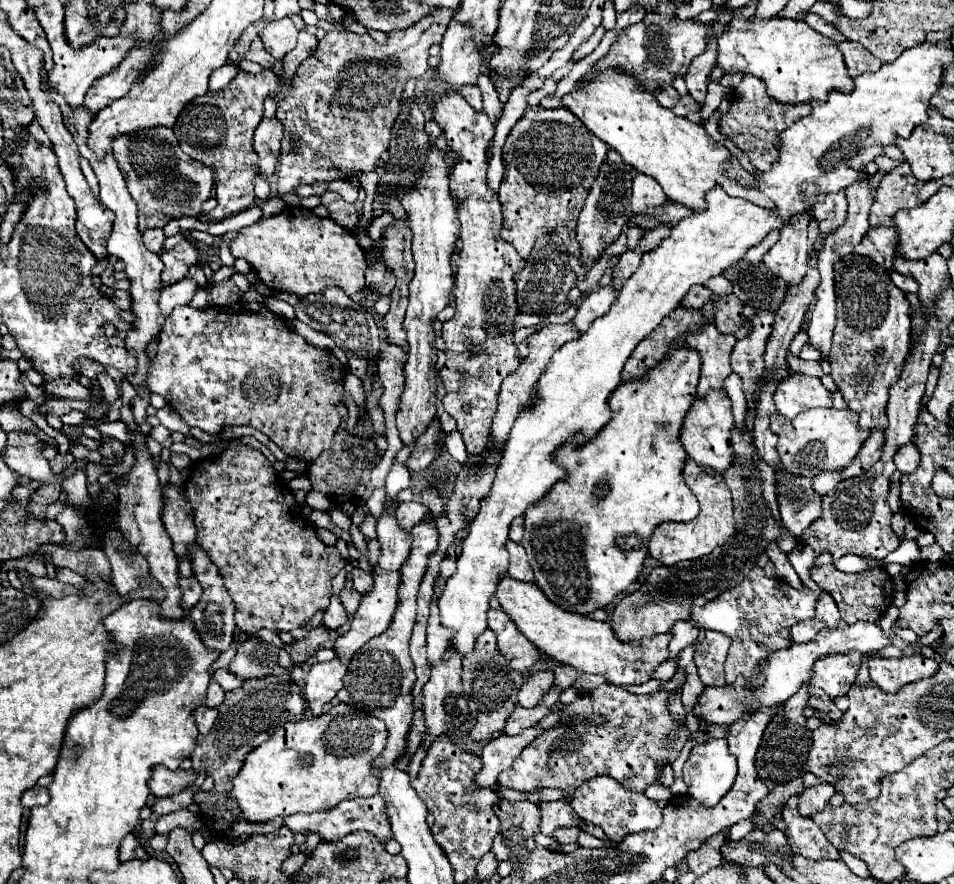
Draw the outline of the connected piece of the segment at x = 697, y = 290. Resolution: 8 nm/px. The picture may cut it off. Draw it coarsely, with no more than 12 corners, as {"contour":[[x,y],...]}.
{"contour":[[694,286],[680,306],[702,308],[712,300],[704,286]]}

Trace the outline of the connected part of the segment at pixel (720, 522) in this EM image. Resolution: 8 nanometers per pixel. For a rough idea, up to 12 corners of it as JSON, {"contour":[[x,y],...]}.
{"contour":[[686,460],[700,502],[692,522],[664,522],[650,554],[676,564],[710,554],[734,532],[732,496],[718,472]]}

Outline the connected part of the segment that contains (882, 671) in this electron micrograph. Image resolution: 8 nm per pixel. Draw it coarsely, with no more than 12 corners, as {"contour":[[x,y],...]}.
{"contour":[[868,652],[870,678],[890,694],[938,670],[924,656]]}

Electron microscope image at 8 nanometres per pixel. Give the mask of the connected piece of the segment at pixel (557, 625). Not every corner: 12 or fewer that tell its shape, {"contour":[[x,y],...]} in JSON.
{"contour":[[504,576],[502,610],[546,656],[610,684],[644,684],[670,632],[616,642],[608,622],[564,612]]}

